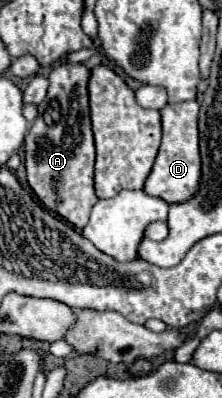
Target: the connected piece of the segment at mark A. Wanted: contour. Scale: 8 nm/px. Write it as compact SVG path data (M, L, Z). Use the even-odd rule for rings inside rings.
M83 63L55 67L49 75L47 97L39 103L39 115L25 137L27 185L49 211L69 221L75 229L87 225L89 213L97 203L93 189L95 147L89 121L87 81L89 69L85 69Z

